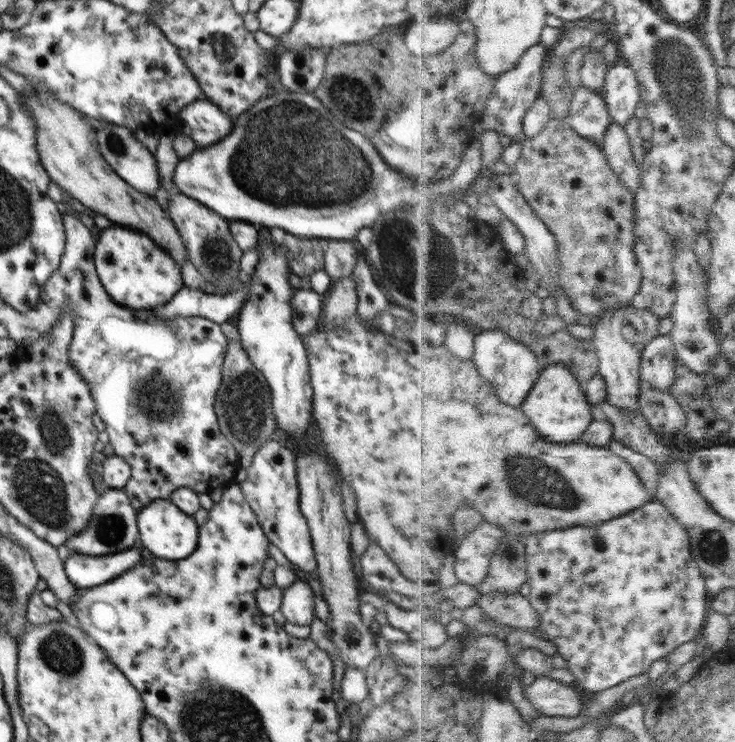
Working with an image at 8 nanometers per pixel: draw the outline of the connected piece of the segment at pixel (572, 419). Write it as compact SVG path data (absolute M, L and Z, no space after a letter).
M551 365L544 369L535 391L522 407L540 433L555 443L579 442L595 420L593 404L589 401L579 377L565 365Z

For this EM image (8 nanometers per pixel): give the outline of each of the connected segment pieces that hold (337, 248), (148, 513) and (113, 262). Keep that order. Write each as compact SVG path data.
M328 239L328 241L328 249L324 257L324 272L332 282L351 276L360 253L351 241L340 239Z
M170 499L151 501L148 506L137 511L140 542L146 550L164 560L182 560L196 550L199 539L199 524L188 513L180 510Z
M109 226L101 231L95 243L95 269L106 292L118 305L128 309L140 310L162 306L184 286L181 268L168 256L168 252L160 250L154 240L147 234L120 227Z

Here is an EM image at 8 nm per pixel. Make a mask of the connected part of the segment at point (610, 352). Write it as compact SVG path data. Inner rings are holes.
M632 305L613 308L600 316L594 326L594 341L601 359L600 373L608 382L608 401L624 411L640 411L642 390L642 362L646 345L661 335L663 319L650 309L636 309Z

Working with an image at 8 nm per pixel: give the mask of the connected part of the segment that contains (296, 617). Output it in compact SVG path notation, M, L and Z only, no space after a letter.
M305 577L294 581L281 596L280 610L287 618L287 622L298 626L311 626L315 616L313 609L314 593Z

